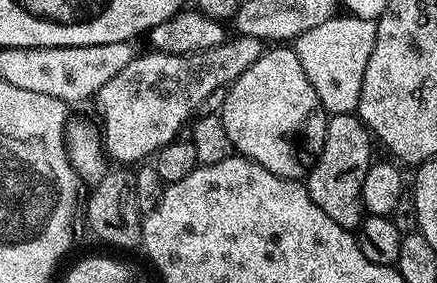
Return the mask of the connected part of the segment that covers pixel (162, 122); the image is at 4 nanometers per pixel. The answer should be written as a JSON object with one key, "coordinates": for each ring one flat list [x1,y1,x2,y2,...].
{"coordinates":[[239,34,233,38,225,38,224,42,219,43,214,49,199,51,197,55,167,55,153,50,149,50,148,55,137,54,120,73,115,74,110,81,102,85,100,91,94,96,94,103,100,106,100,111,104,114,102,138,109,160,116,162,117,159,120,162,117,164,120,165,136,165,147,160,144,159,147,155,148,158,155,156,160,148,179,136,176,134,183,129,184,122,188,118,189,120,193,118,198,105,214,89,227,88,239,75,246,73,246,69,250,69,250,65,254,65,258,57,264,55,266,43,263,39]]}

